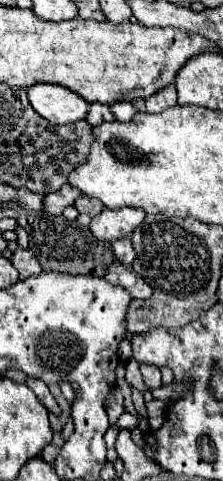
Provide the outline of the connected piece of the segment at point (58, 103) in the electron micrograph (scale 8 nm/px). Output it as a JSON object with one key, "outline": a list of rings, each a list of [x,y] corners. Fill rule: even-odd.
{"outline":[[[44,83],[44,85],[28,87],[26,93],[34,111],[52,125],[74,123],[86,117],[88,103],[66,87]]]}

